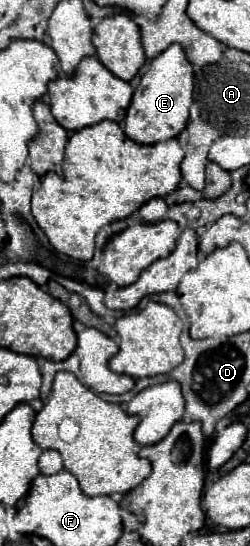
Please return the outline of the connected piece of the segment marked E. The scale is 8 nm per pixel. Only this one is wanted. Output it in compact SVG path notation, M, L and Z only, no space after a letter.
M169 45L161 55L157 55L149 69L141 75L139 87L135 89L133 103L127 109L125 133L137 143L157 143L179 135L189 119L189 107L193 103L193 71L191 63L183 55L181 45Z

